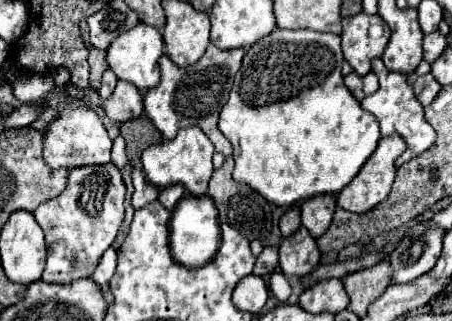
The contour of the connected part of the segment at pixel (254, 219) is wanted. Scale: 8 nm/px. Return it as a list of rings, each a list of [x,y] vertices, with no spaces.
[[[226,156],[222,168],[214,170],[214,174],[210,178],[208,196],[216,202],[216,208],[220,212],[220,222],[234,226],[248,240],[256,240],[256,238],[264,240],[272,228],[272,204],[266,198],[262,198],[258,192],[254,192],[250,186],[234,182],[232,170],[234,170],[234,158]]]

